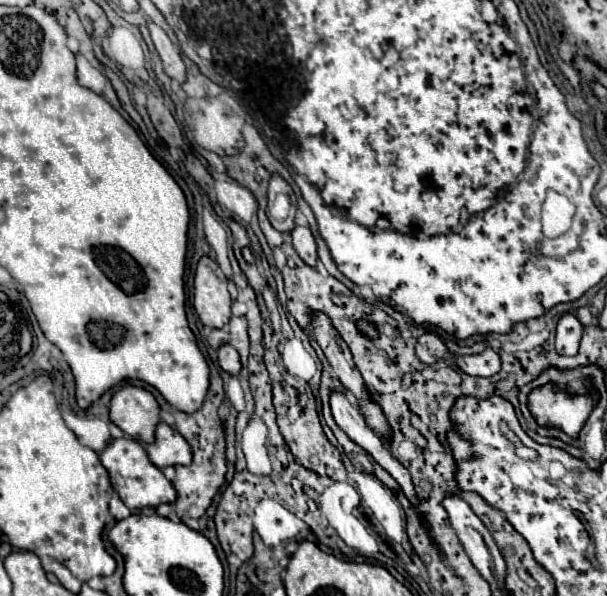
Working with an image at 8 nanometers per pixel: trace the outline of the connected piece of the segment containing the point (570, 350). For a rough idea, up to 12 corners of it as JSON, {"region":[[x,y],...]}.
{"region":[[563,314],[555,330],[555,350],[577,354],[583,324]]}

